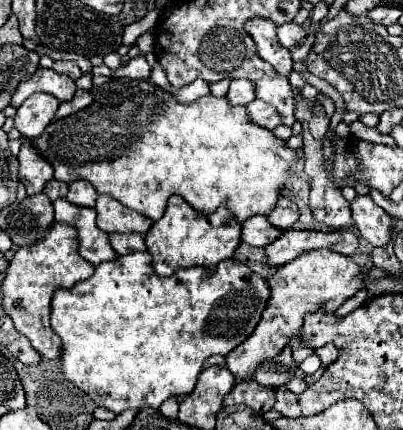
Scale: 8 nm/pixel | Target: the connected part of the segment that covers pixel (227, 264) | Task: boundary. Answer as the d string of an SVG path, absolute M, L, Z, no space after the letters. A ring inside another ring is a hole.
M145 251L145 253L129 253L129 255L121 255L117 257L115 261L105 261L101 265L97 265L95 273L87 279L87 281L81 281L77 285L73 285L71 289L57 289L55 295L53 295L53 301L51 301L51 329L59 335L61 339L61 373L65 375L67 381L75 383L81 391L85 391L99 407L103 409L109 409L113 413L123 413L125 409L139 409L139 407L159 407L165 399L173 397L173 395L189 395L197 383L197 377L201 373L201 367L203 367L203 361L211 355L227 355L231 353L237 345L241 345L249 335L251 331L255 329L255 325L259 323L261 319L261 313L267 305L267 299L269 299L269 287L267 287L267 281L253 273L247 265L235 261L235 259L227 259L227 261L221 261L215 271L209 271L207 267L185 267L185 269L177 269L173 277L157 277L155 271L151 269L151 255Z

